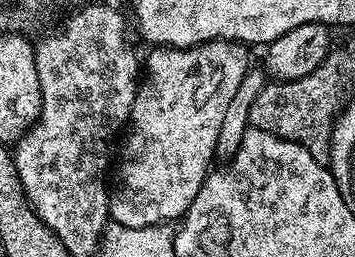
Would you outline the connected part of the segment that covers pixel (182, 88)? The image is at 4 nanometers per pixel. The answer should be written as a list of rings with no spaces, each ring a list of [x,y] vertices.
[[[205,41],[202,45],[196,45],[190,49],[170,49],[168,47],[153,47],[148,50],[149,58],[143,61],[143,76],[140,78],[133,110],[129,113],[127,122],[129,138],[121,149],[121,162],[116,162],[117,178],[112,178],[109,189],[109,219],[112,224],[123,227],[154,227],[164,226],[166,223],[176,222],[185,216],[186,211],[191,207],[195,195],[199,195],[199,187],[203,187],[205,178],[211,172],[211,166],[215,161],[217,152],[217,140],[219,139],[219,127],[223,127],[223,115],[227,112],[227,106],[231,103],[231,95],[235,95],[236,88],[243,81],[243,75],[251,68],[249,62],[250,50],[239,41]]]

